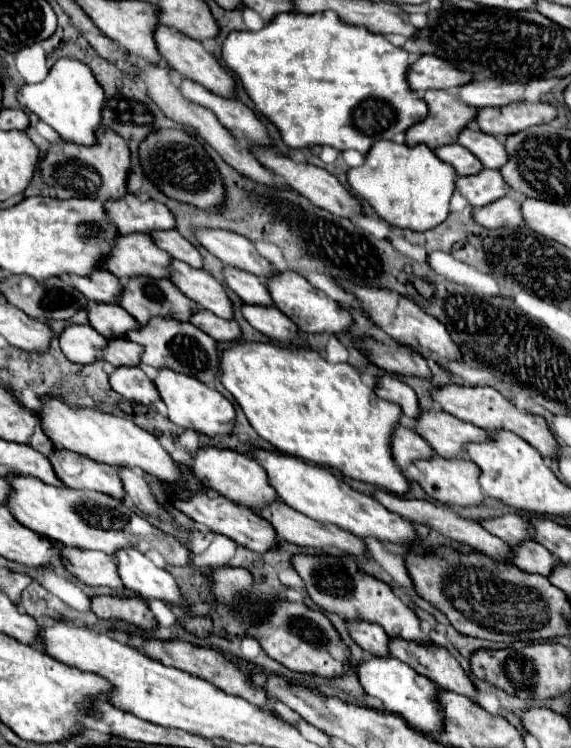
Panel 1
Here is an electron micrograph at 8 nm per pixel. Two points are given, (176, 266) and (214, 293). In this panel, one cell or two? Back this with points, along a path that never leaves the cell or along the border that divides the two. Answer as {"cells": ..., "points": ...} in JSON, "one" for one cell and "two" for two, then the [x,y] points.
{"cells":"one","points":[[213,287]]}

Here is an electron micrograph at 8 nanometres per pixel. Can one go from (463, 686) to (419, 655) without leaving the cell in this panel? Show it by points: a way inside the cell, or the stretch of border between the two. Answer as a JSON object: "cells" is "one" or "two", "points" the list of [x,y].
{"cells":"one","points":[[453,675],[437,672]]}

